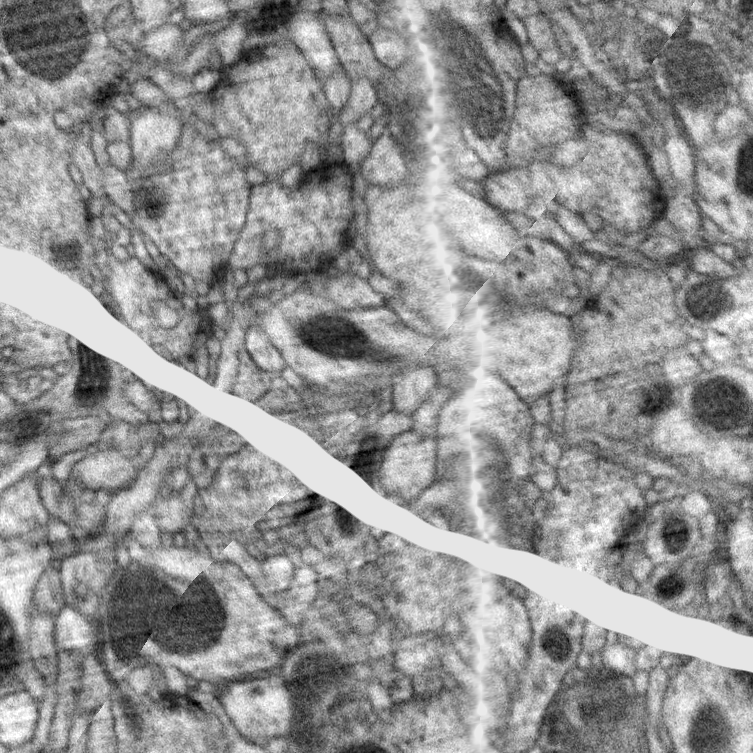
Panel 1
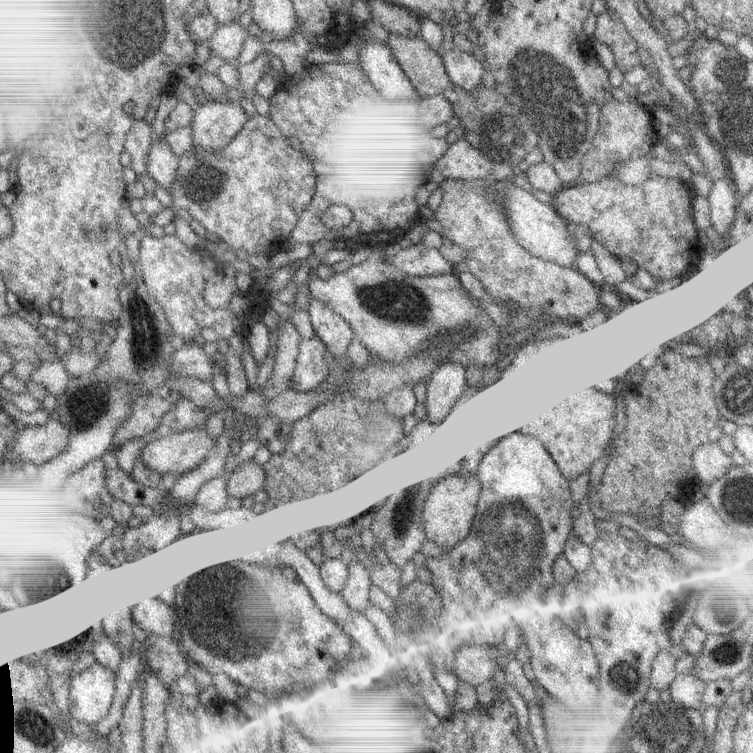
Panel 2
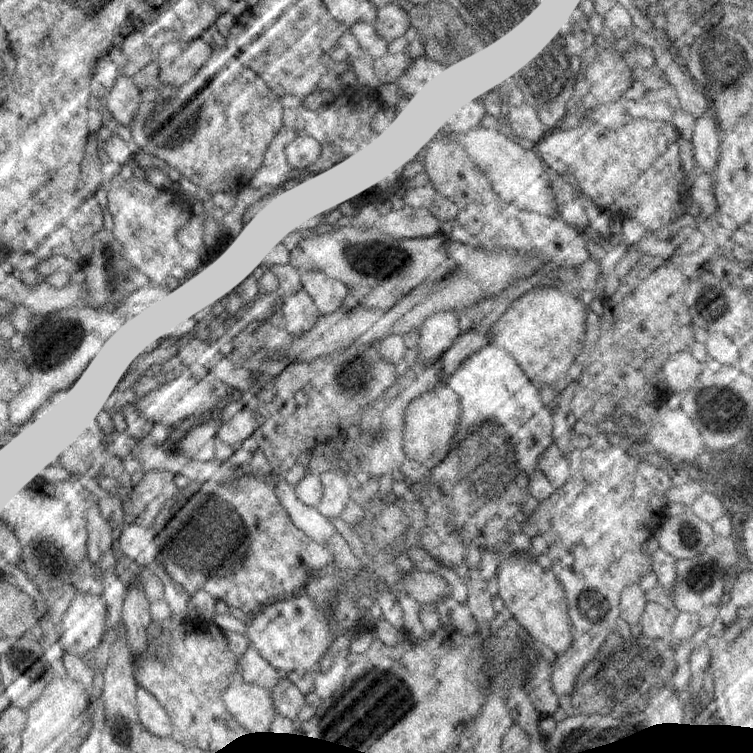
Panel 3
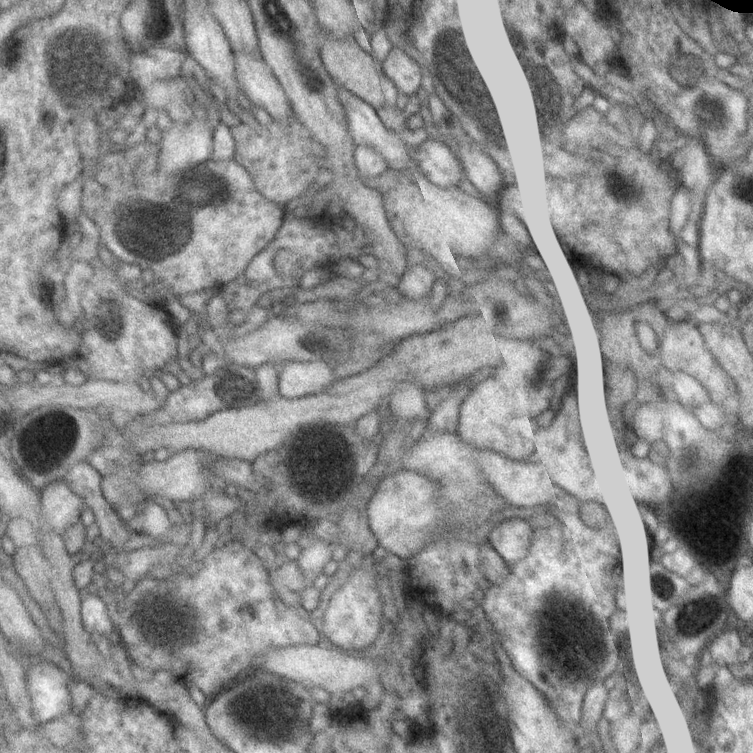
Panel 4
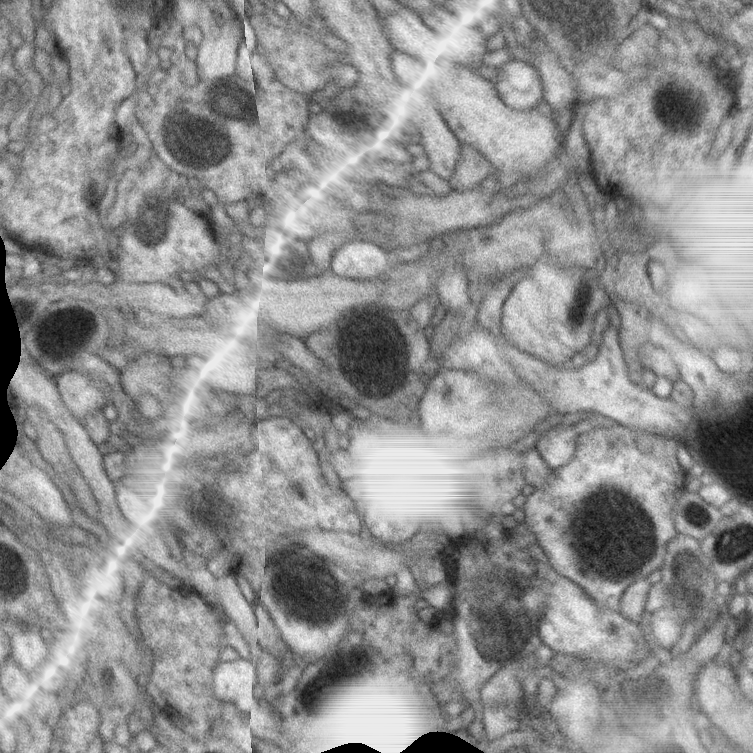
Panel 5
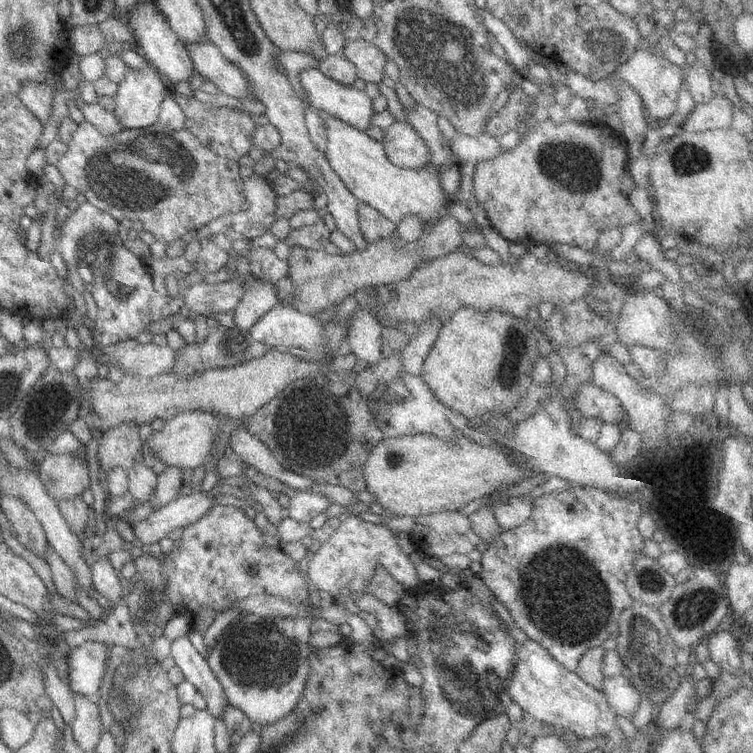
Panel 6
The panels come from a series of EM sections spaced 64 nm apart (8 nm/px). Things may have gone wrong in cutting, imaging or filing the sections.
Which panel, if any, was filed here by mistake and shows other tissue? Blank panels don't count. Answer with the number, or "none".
none

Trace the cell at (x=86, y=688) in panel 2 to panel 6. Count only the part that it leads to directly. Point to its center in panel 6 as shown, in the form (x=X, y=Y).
(x=87, y=664)

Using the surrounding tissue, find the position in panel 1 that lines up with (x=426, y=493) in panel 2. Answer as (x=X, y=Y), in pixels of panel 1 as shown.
(x=382, y=449)

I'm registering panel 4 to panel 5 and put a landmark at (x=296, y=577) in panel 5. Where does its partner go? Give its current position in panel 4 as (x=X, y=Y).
(x=251, y=700)

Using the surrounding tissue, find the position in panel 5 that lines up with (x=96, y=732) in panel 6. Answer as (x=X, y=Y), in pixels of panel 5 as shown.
(x=119, y=644)

